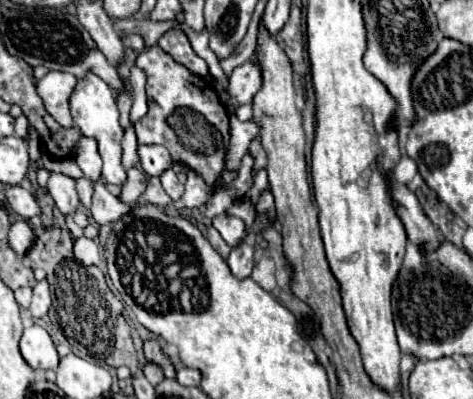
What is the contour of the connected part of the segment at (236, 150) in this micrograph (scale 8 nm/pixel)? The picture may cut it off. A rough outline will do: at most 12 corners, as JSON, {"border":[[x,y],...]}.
{"border":[[231,115],[231,143],[225,157],[227,169],[239,169],[241,157],[253,139],[259,123],[239,121]]}

